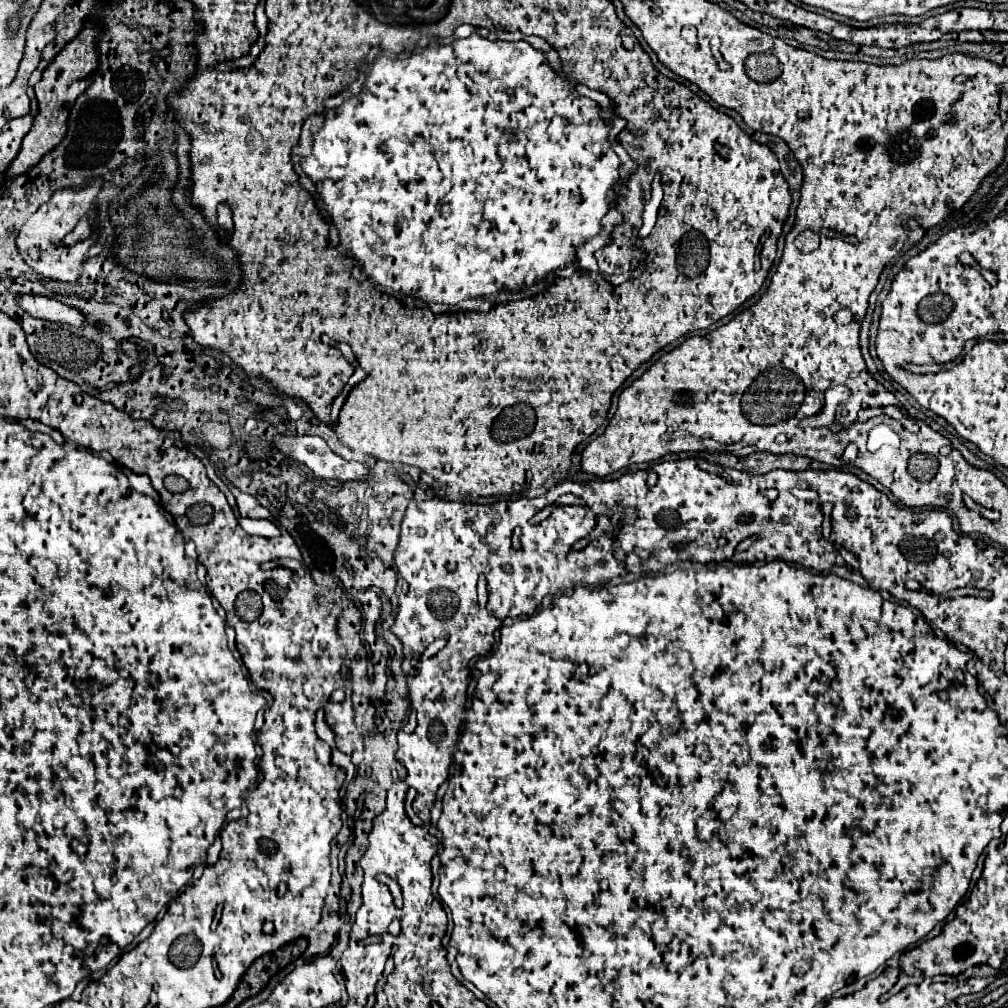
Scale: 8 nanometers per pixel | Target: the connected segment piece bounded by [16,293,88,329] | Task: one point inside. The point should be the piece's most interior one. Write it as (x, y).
(45, 308)

